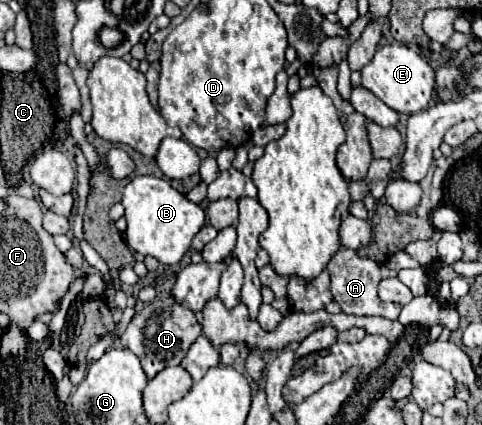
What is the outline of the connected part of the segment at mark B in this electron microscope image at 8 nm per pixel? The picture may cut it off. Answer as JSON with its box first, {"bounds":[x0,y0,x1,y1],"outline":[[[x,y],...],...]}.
{"bounds":[122,176,206,266],"outline":[[[134,176],[122,194],[122,204],[126,208],[128,230],[124,234],[126,244],[144,256],[154,256],[164,266],[174,266],[182,260],[194,234],[204,226],[206,214],[204,210],[190,202],[184,194],[172,188],[164,178],[156,176]]]}

